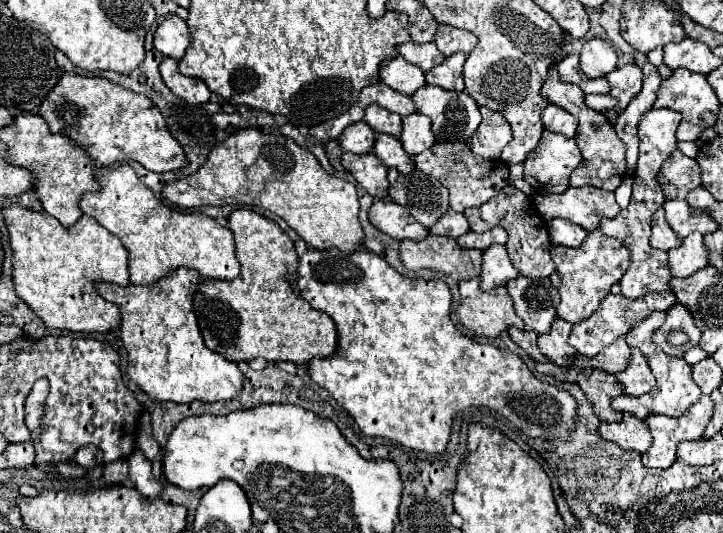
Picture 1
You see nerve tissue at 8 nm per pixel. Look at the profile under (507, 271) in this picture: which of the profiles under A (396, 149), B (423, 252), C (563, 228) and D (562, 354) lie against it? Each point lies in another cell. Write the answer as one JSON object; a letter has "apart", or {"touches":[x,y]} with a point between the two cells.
{"A":"apart","B":{"touches":[480,263]},"C":"apart","D":"apart"}

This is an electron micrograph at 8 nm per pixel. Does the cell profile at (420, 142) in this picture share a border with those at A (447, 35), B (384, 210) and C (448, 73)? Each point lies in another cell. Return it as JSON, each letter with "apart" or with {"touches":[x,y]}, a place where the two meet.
{"A":"apart","B":"apart","C":"apart"}

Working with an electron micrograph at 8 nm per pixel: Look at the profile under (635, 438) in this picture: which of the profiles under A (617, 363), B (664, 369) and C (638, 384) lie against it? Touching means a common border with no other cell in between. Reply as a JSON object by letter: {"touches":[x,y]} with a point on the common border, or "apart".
{"A":"apart","B":{"touches":[633,415]},"C":"apart"}

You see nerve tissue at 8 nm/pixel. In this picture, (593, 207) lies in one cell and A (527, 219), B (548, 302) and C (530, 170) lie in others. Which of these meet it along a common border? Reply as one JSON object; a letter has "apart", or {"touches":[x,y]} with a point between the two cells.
{"A":{"touches":[537,210]},"B":"apart","C":{"touches":[552,192]}}

